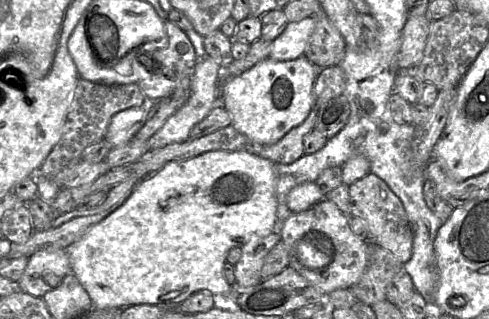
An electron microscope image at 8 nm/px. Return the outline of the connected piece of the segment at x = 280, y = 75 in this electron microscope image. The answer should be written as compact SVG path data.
M304 55L289 61L268 57L221 83L222 104L239 132L256 142L274 144L301 124L314 108L313 89L317 76L318 68Z

